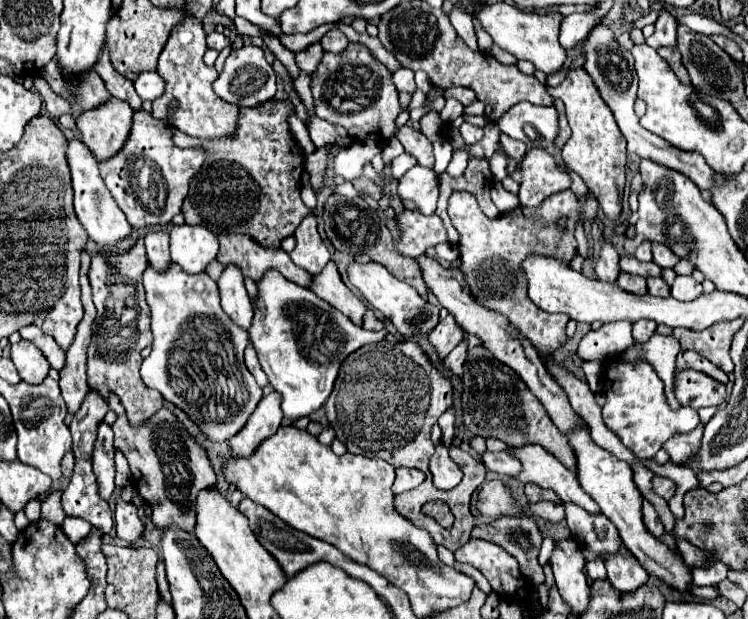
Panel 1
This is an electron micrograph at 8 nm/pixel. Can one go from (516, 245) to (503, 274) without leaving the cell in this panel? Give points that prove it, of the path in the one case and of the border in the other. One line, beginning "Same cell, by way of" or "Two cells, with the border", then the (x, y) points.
Same cell, by way of (515, 260)

